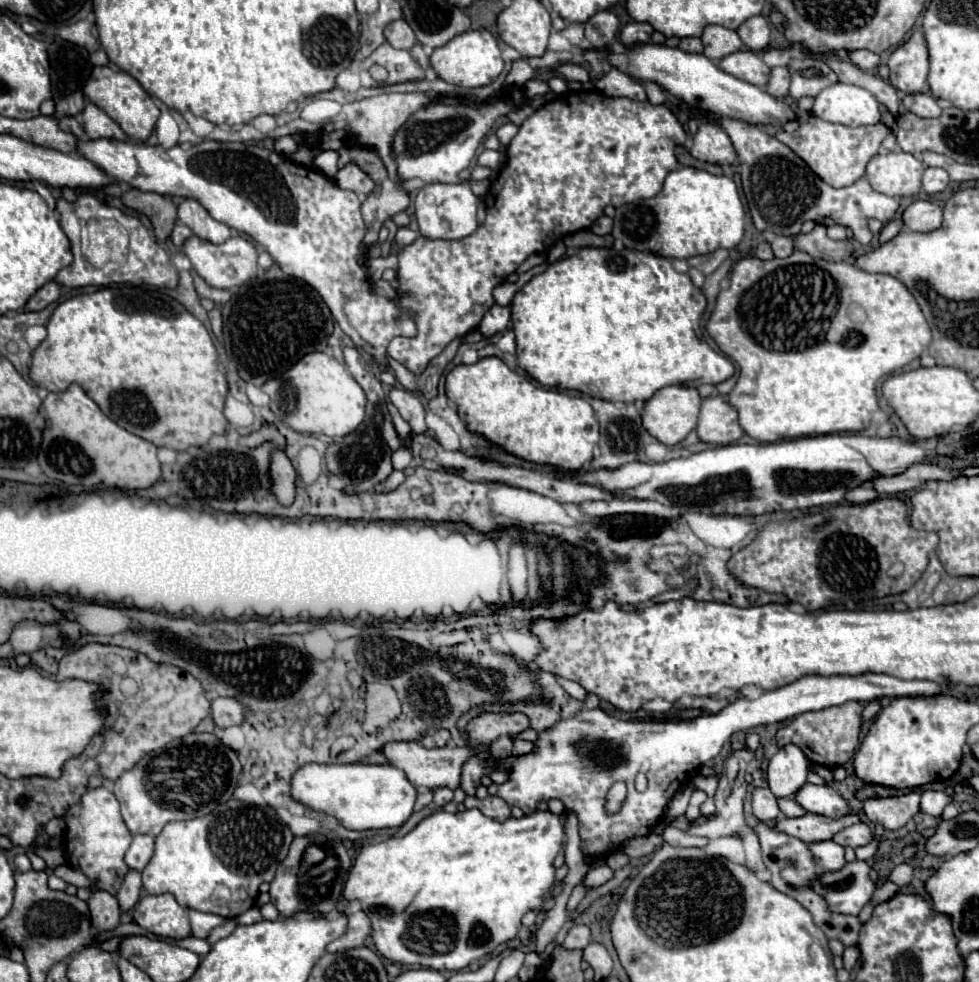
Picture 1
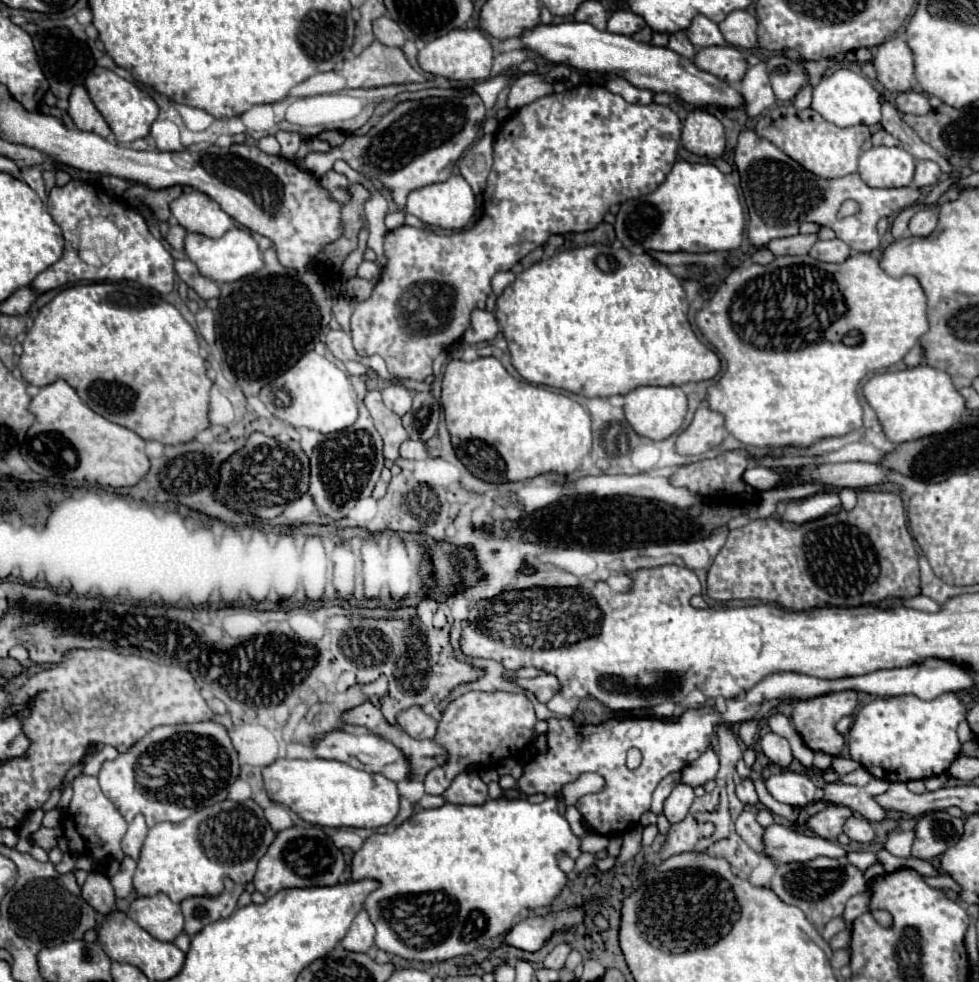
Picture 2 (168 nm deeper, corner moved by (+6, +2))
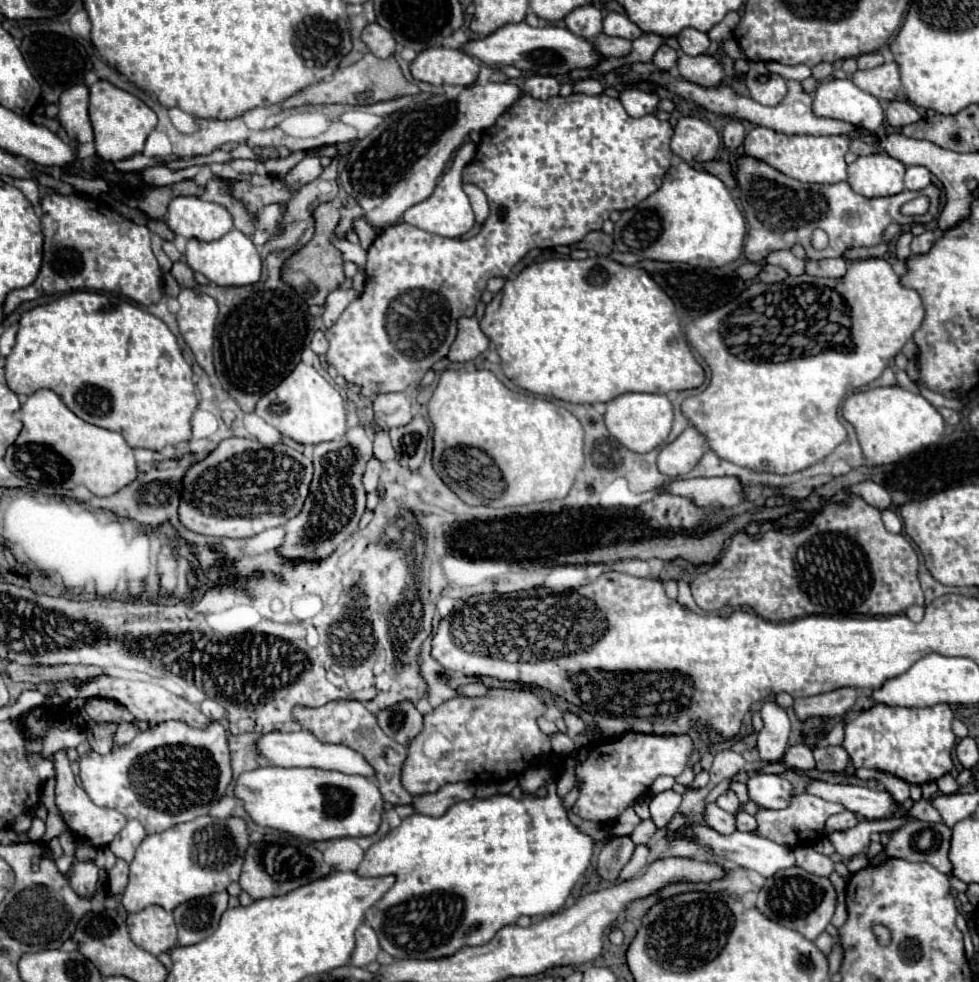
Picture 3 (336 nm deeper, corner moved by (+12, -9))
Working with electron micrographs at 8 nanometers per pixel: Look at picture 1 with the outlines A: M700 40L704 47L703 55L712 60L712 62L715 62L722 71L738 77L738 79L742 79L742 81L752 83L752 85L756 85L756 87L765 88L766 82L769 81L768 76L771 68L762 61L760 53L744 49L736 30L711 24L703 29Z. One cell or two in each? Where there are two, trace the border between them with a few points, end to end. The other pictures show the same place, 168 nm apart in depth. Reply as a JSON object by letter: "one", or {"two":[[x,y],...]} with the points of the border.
{"A":{"two":[[743,49],[726,54],[715,62]]}}

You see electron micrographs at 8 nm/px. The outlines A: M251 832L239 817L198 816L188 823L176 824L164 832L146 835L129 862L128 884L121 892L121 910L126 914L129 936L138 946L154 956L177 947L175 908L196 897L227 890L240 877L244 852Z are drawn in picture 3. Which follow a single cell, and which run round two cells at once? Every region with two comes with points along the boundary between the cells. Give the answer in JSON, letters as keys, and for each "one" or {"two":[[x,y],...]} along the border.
{"A":{"two":[[172,913],[160,905],[153,904],[126,914]]}}

